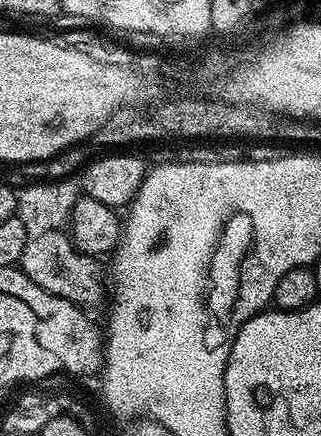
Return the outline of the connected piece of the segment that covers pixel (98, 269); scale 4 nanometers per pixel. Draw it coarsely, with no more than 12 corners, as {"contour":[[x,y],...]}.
{"contour":[[62,230],[32,234],[21,270],[76,305],[103,299],[103,267]]}

